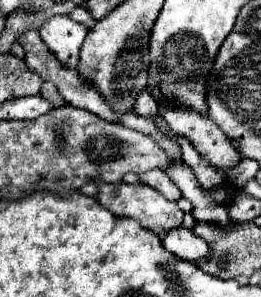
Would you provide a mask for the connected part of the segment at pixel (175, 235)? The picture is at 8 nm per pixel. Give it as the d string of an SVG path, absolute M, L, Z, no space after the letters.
M182 225L176 227L176 229L170 229L164 235L162 245L170 253L174 253L176 257L192 261L192 263L200 261L200 259L206 259L210 255L210 249L208 249L206 241L202 237L196 237L190 229L184 229Z

